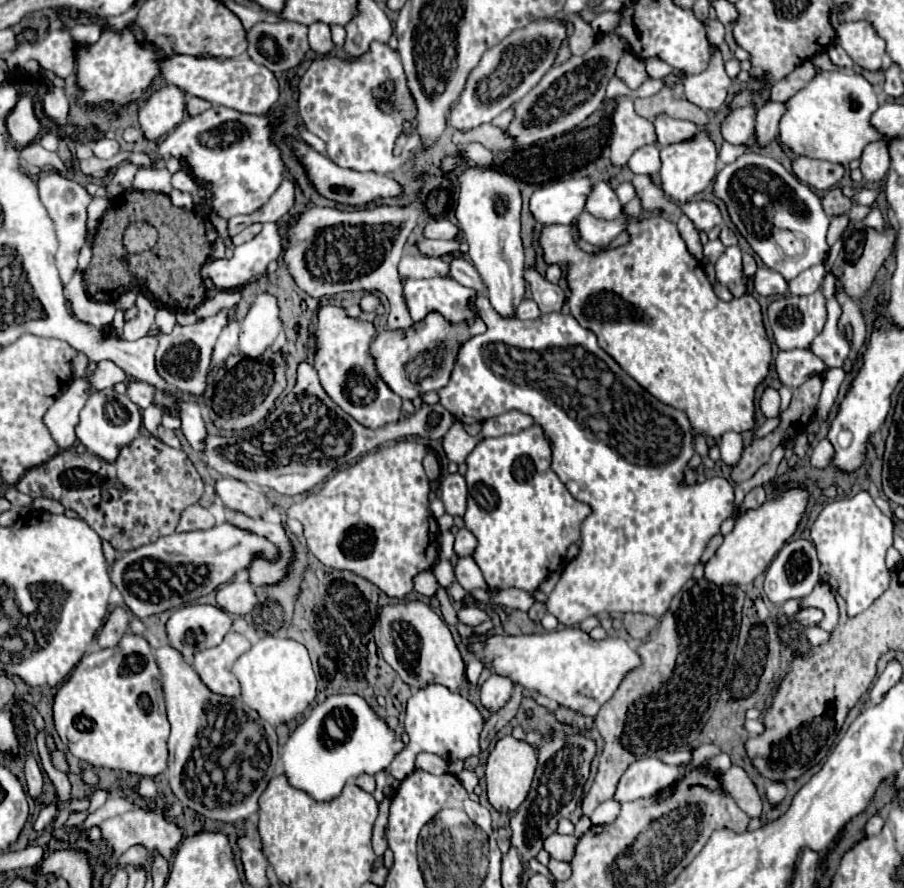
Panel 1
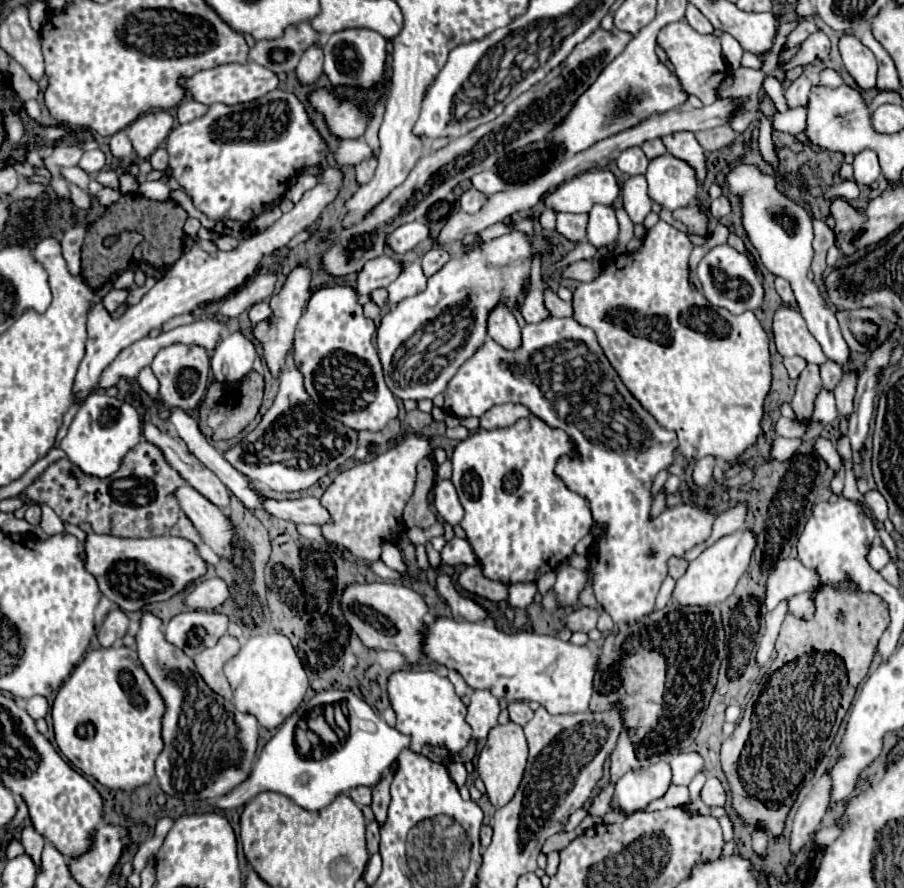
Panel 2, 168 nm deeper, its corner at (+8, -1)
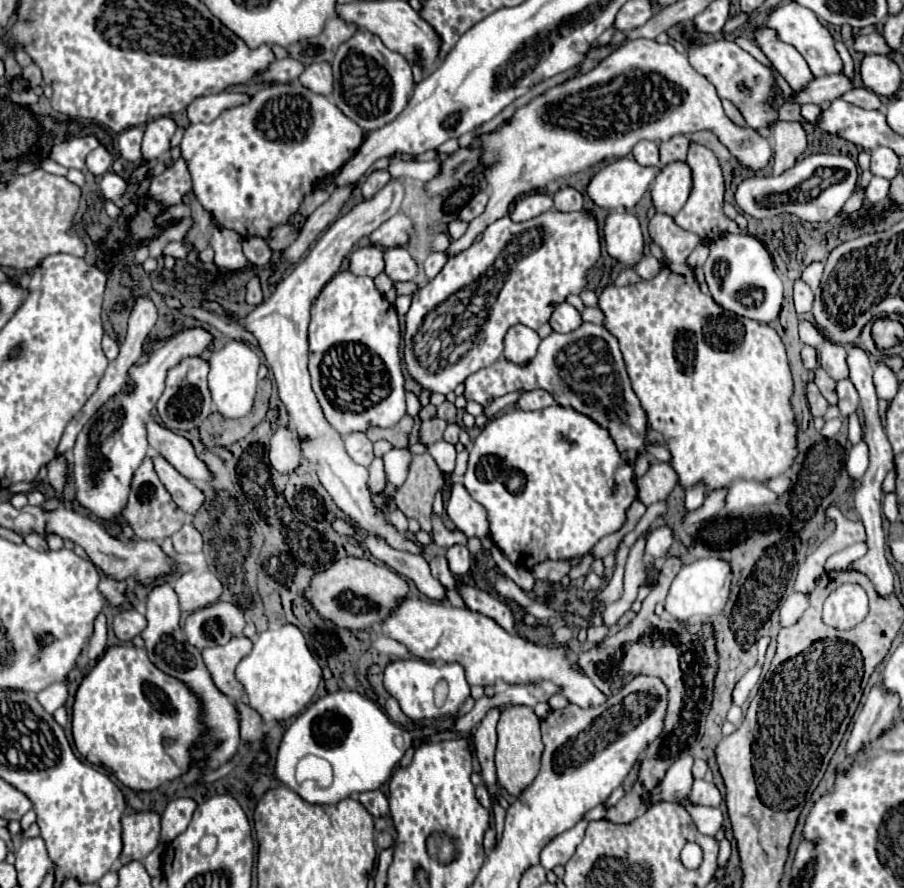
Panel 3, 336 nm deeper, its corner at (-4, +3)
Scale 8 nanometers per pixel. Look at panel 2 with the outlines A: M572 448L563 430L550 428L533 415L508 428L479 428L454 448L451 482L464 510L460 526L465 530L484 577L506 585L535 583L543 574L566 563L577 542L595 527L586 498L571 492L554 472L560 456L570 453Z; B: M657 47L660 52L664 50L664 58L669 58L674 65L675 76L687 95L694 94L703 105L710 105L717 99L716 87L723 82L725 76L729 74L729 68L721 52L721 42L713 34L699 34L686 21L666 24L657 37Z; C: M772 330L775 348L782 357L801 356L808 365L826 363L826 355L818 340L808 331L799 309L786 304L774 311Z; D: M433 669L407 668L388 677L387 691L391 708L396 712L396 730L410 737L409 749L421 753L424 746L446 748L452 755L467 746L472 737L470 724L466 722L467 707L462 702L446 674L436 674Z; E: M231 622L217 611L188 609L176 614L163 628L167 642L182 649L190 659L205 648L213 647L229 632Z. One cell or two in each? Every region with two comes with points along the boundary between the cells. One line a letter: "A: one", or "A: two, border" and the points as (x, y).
A: one
B: one
C: one
D: one
E: one

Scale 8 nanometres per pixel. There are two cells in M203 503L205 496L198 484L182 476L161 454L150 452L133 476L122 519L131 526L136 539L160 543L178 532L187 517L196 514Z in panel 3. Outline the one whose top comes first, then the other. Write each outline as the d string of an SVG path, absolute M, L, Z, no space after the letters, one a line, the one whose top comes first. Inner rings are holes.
M150 452L149 456L153 461L154 472L157 472L158 479L178 508L181 508L187 517L196 514L205 503L205 496L199 490L198 484L182 476L161 454Z
M147 456L131 481L131 492L126 508L123 510L122 519L131 526L136 539L162 542L165 538L172 537L185 523L187 516L181 508L174 503L170 493L167 492L162 482L154 472L153 461Z

